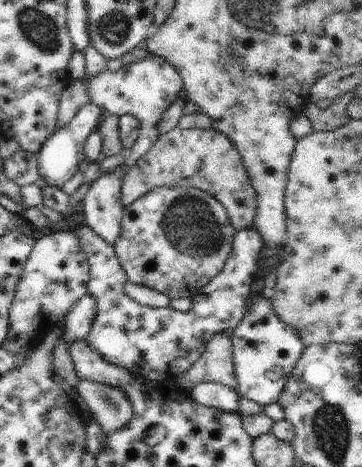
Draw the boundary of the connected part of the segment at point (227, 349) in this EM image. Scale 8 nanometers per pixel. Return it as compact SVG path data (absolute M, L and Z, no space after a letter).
M224 332L216 333L205 345L203 355L176 378L183 389L192 390L201 382L219 382L237 389L237 377L233 363L233 345Z

